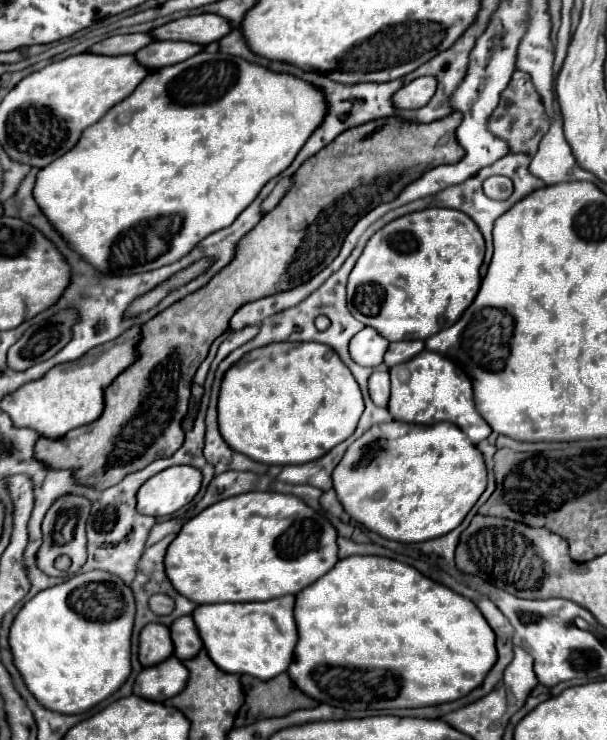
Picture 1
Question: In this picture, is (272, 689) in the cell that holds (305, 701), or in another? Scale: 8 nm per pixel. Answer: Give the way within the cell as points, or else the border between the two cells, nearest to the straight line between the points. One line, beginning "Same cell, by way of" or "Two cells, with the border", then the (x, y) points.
Same cell, by way of (288, 699)

